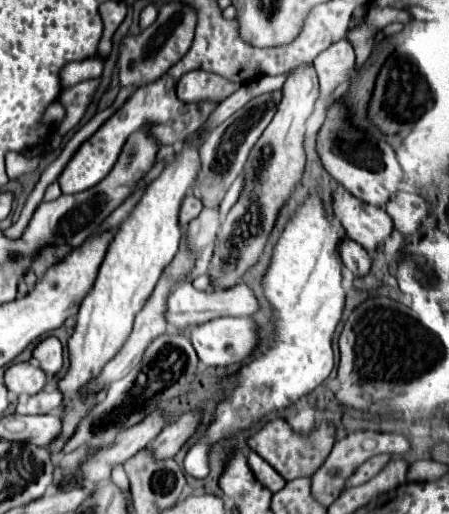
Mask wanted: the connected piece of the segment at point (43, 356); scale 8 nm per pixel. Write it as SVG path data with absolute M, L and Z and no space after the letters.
M47 337L43 339L35 349L33 357L39 361L39 367L51 377L61 371L63 367L63 347L57 337Z

